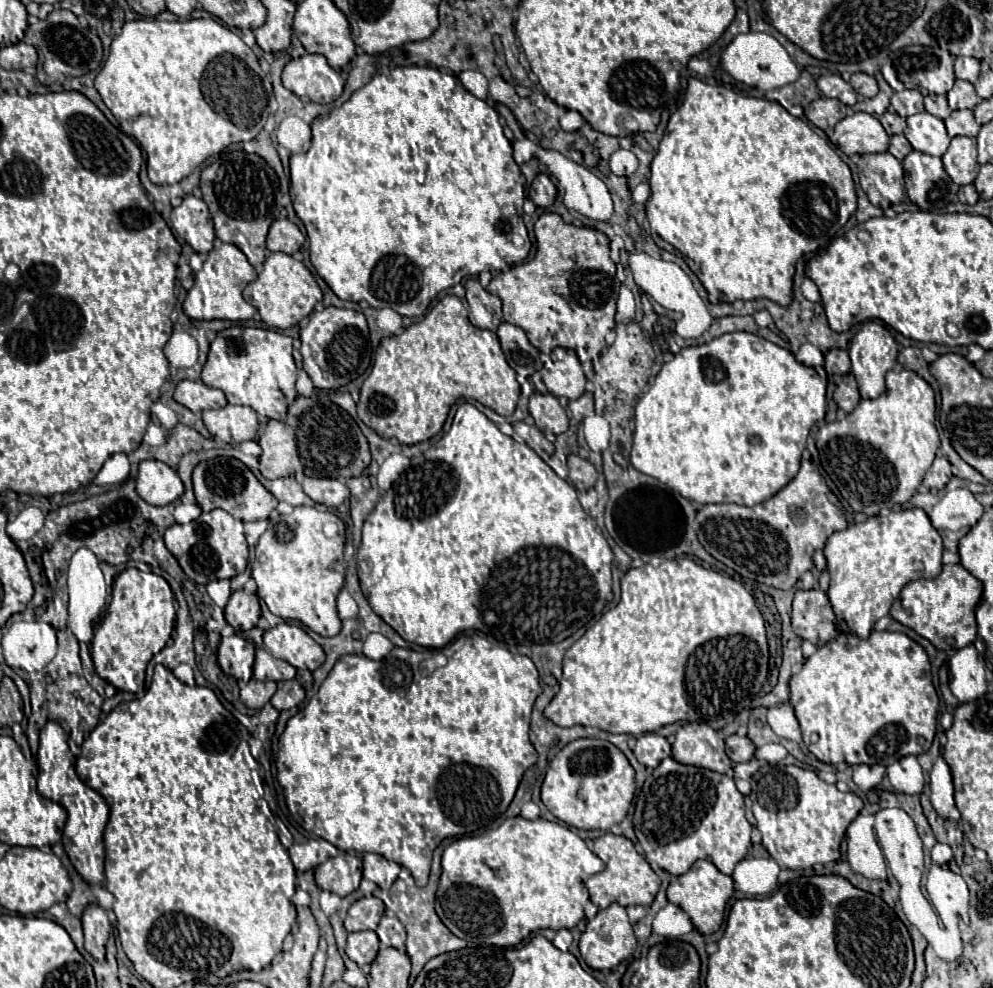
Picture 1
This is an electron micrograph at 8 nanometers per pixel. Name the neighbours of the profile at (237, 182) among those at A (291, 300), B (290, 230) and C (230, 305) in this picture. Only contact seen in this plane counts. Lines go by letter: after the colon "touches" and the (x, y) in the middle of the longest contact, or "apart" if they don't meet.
A: touches (263, 261)
B: touches (270, 225)
C: touches (241, 250)

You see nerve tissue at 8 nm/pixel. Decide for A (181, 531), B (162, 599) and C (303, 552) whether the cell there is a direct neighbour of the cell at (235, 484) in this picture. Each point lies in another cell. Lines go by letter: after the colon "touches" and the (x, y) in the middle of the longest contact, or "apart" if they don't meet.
A: touches (224, 511)
B: apart
C: touches (276, 499)

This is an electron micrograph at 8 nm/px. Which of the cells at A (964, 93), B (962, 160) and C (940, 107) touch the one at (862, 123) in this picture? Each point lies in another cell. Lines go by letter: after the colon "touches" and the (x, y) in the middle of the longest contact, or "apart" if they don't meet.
A: apart
B: apart
C: apart

